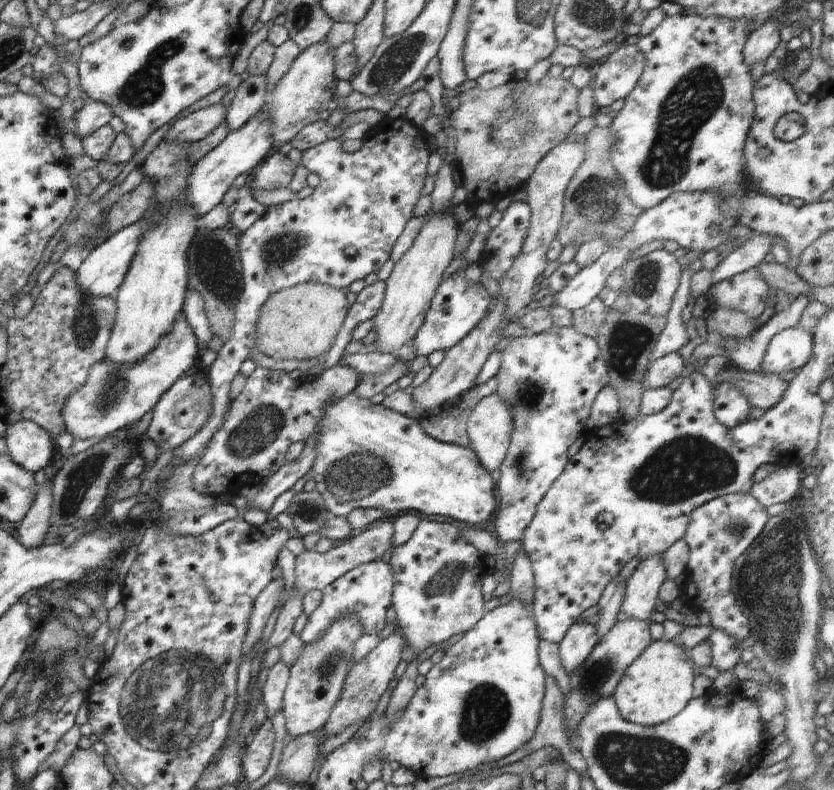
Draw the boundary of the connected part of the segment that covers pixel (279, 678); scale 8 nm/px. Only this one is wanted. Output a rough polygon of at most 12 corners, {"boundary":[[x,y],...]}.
{"boundary":[[289,666],[269,668],[261,690],[266,716],[283,707]]}

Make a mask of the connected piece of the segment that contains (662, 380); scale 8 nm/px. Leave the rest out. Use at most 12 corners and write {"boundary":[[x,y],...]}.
{"boundary":[[680,353],[657,358],[649,366],[648,389],[668,387],[684,375]]}

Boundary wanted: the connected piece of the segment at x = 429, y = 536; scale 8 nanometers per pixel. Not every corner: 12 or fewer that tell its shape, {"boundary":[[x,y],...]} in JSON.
{"boundary":[[424,519],[388,557],[391,603],[417,650],[385,710],[416,692],[416,658],[485,615],[492,573],[456,524]]}

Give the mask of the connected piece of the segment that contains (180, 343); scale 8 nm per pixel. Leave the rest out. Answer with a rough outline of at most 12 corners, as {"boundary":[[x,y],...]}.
{"boundary":[[182,313],[133,365],[106,356],[61,412],[88,440],[130,428],[194,364]]}

